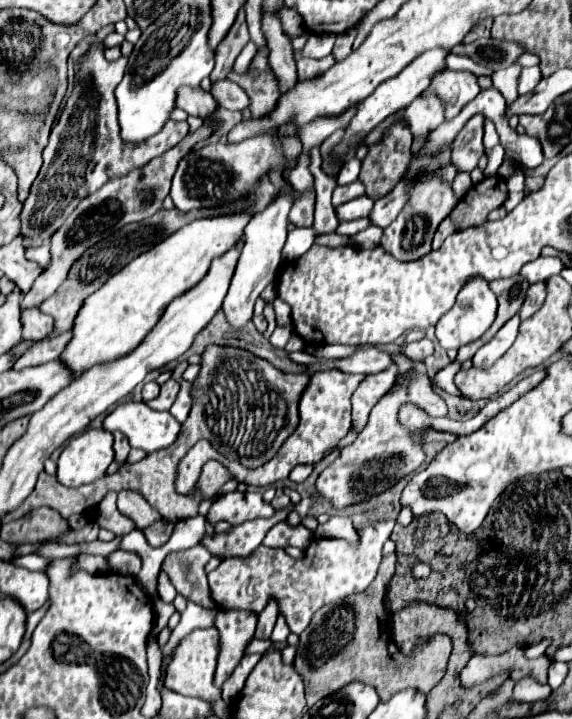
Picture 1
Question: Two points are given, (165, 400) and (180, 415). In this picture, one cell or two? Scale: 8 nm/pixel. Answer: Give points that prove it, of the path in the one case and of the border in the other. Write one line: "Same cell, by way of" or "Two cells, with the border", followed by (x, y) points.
Two cells, with the border (170, 411), (170, 408), (174, 405), (174, 402), (176, 401), (178, 392), (180, 391), (180, 386), (182, 384)

